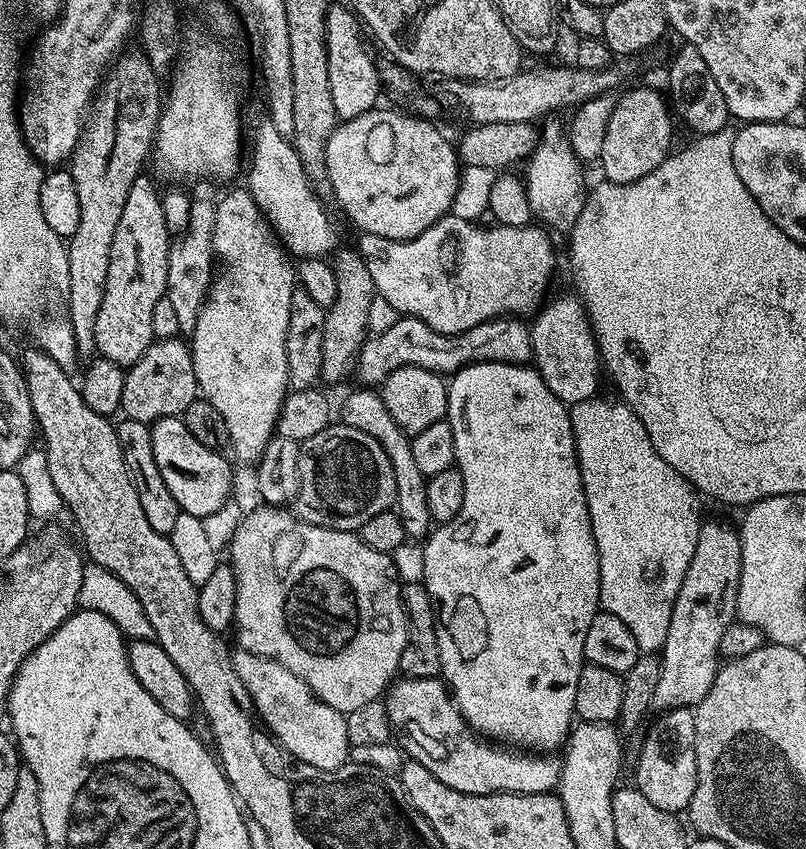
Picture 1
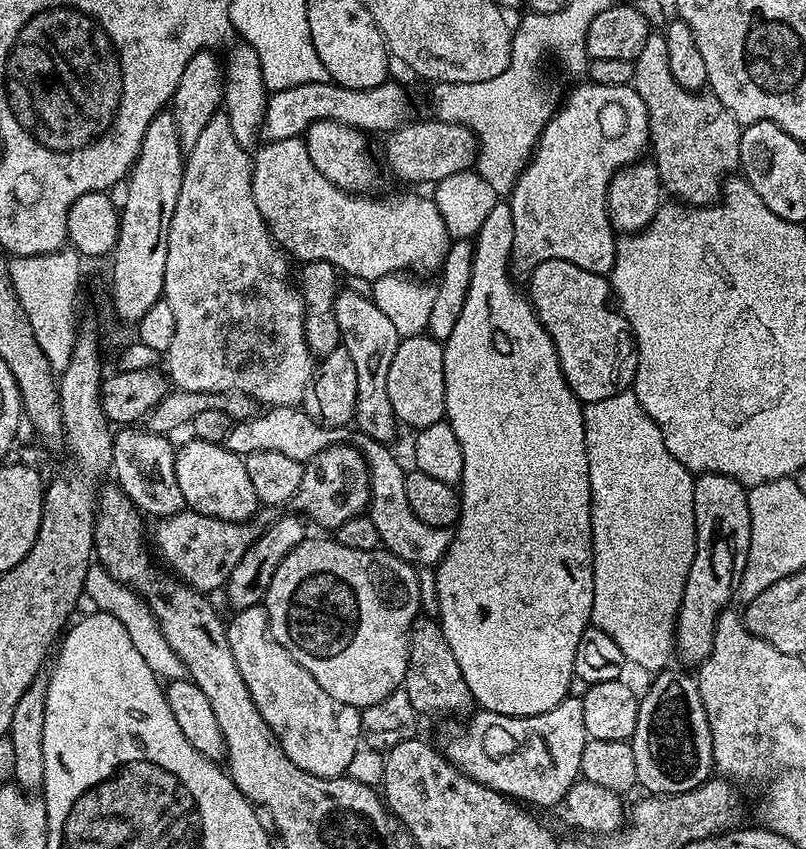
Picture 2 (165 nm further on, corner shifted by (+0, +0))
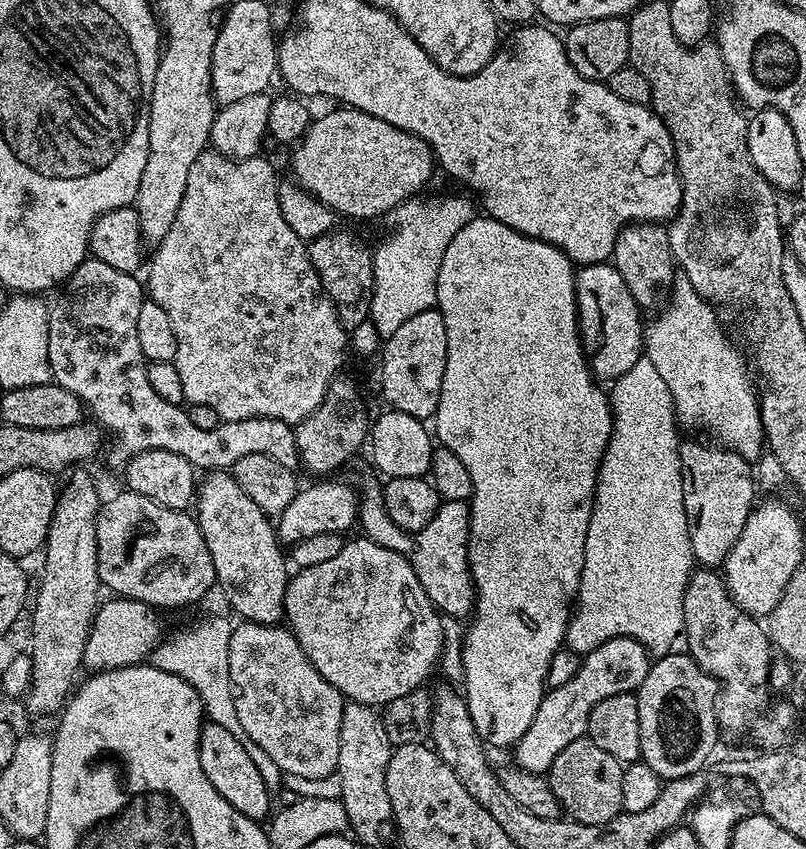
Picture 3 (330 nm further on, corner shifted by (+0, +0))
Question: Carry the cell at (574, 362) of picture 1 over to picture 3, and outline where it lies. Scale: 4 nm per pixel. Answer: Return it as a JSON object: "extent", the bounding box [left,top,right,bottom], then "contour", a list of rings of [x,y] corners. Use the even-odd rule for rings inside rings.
{"extent":[576,264,646,382],"contour":[[[585,264],[576,273],[576,317],[580,323],[580,338],[590,353],[590,367],[597,381],[615,382],[619,376],[626,374],[634,362],[642,359],[642,337],[646,331],[645,321],[640,321],[642,309],[636,303],[634,294],[630,294],[630,286],[622,278],[615,264]]]}

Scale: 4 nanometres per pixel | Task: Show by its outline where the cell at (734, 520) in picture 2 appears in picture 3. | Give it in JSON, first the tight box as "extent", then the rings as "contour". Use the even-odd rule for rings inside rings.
{"extent":[681,439,758,570],"contour":[[[688,439],[681,443],[682,490],[693,561],[716,570],[723,565],[730,550],[734,550],[734,544],[738,542],[748,516],[757,503],[758,488],[753,480],[753,465],[749,461],[726,447],[707,443],[695,444]]]}

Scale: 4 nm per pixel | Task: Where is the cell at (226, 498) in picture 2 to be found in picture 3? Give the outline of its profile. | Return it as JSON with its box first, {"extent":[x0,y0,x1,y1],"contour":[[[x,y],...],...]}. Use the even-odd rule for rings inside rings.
{"extent":[194,470,290,624],"contour":[[[216,470],[208,476],[199,481],[198,484],[198,499],[195,501],[194,515],[196,517],[197,524],[200,525],[200,533],[202,538],[206,542],[206,546],[210,550],[210,558],[214,558],[214,574],[216,575],[216,582],[219,591],[224,591],[224,596],[228,600],[229,604],[241,615],[240,618],[247,621],[249,624],[277,624],[284,620],[284,598],[285,591],[288,589],[288,581],[290,579],[290,571],[288,572],[288,562],[284,553],[282,554],[283,547],[279,542],[279,537],[276,535],[275,525],[271,522],[271,519],[260,510],[254,502],[250,502],[250,498],[246,498],[246,490],[242,490],[242,486],[238,486],[238,482],[227,471]]]}

